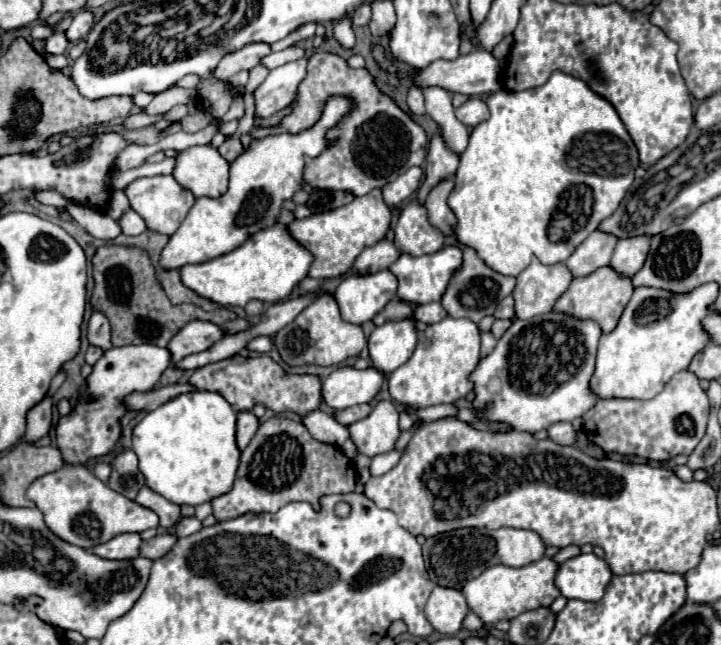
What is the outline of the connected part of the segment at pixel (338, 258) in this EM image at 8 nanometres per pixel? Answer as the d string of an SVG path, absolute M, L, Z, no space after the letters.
M376 189L364 197L354 197L352 203L338 207L336 211L310 215L306 219L294 219L288 225L288 229L294 235L294 239L314 255L314 263L308 275L316 279L336 279L352 269L354 259L362 253L364 247L376 245L378 241L384 239L390 221L392 221L392 211L384 203L382 191Z

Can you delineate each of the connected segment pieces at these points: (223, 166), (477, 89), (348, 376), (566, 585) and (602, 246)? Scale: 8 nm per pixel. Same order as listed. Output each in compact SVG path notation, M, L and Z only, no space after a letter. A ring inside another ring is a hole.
M198 145L198 147L190 147L180 153L176 169L174 169L174 177L180 185L190 189L194 197L216 199L224 195L228 189L228 169L230 169L230 163L218 153L218 149L214 149L212 145Z
M482 47L474 49L468 55L460 55L454 61L434 61L430 67L422 69L416 77L414 83L418 87L442 87L446 91L452 93L464 93L464 95L484 95L484 93L494 93L502 87L500 83L500 69L498 69L498 61L494 59L494 55L490 51L484 51Z
M338 367L322 381L324 403L332 409L348 409L352 405L372 403L384 383L384 373L368 367Z
M594 553L572 557L560 563L554 585L566 599L596 601L602 599L604 587L610 583L612 571L604 559L598 559Z
M594 231L584 239L576 251L564 261L572 277L586 277L594 273L600 267L608 265L608 259L612 257L612 247L616 247L618 239L612 239L612 235L604 235L600 231Z

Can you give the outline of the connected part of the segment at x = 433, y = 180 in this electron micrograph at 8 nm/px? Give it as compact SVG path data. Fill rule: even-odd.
M438 131L430 141L430 151L428 151L428 157L426 157L426 177L424 177L424 183L420 185L418 193L416 193L418 203L424 203L428 193L440 181L454 177L456 169L458 169L458 155L448 151L448 147L446 147L446 143L444 143L444 139Z

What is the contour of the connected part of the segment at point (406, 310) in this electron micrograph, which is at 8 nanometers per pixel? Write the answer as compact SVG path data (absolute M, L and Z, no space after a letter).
M394 299L392 303L388 303L376 317L374 323L376 325L384 325L386 321L402 321L402 319L414 319L414 311L408 303Z

